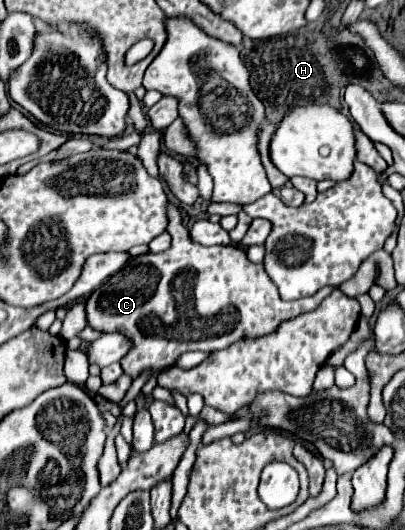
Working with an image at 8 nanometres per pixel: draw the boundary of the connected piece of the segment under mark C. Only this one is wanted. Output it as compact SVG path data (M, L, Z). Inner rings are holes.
M168 201L168 227L166 231L172 237L172 245L162 253L146 253L140 257L134 257L124 265L114 277L110 277L108 283L98 287L86 301L86 315L88 325L102 333L120 331L126 337L134 341L134 349L120 361L126 375L136 379L144 371L164 371L176 365L182 353L188 351L218 351L228 349L234 345L234 341L240 341L242 337L262 337L264 333L274 331L282 321L290 321L306 311L314 311L320 301L326 297L326 293L332 291L332 287L320 289L314 297L298 299L298 301L282 301L278 297L276 285L268 279L262 265L254 265L248 261L246 253L238 247L204 247L190 239L188 229L182 223L180 209Z

